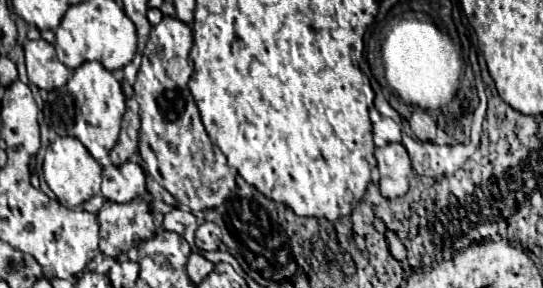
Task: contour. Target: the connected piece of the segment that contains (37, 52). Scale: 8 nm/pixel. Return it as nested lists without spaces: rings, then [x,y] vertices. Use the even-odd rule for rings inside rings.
[[[45,39],[25,41],[25,63],[29,81],[45,91],[65,85],[71,77],[71,71],[57,59],[55,47]]]

